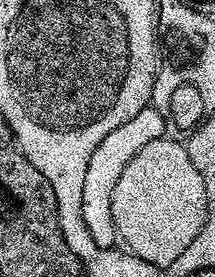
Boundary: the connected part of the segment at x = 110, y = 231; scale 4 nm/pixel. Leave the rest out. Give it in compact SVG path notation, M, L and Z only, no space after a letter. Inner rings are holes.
M158 106L144 107L140 114L135 114L134 117L128 118L128 122L116 126L116 130L108 133L104 142L100 142L96 150L92 150L92 158L86 160L82 221L92 242L96 242L96 246L103 249L113 248L119 243L118 232L112 222L112 190L116 190L116 181L119 180L120 174L124 174L124 166L128 166L128 162L136 158L136 154L140 154L144 146L148 146L148 142L156 142L167 135L168 121L163 109L154 107Z

